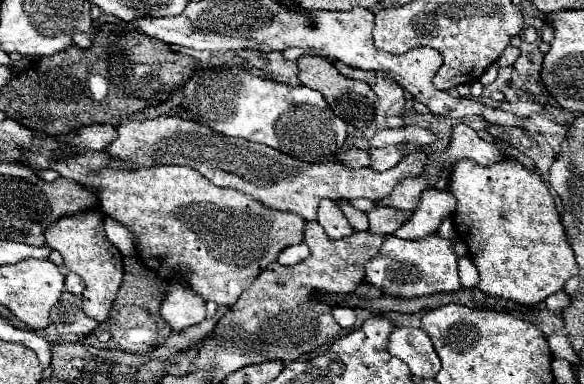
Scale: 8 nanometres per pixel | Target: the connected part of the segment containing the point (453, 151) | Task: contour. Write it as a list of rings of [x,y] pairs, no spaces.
[[[157,116],[153,120],[129,120],[125,118],[121,126],[117,128],[119,136],[113,144],[107,146],[107,152],[131,162],[133,166],[157,166],[157,164],[179,164],[189,166],[203,174],[207,180],[211,180],[219,188],[233,188],[243,194],[249,194],[251,198],[259,200],[261,204],[275,208],[275,210],[289,210],[301,214],[305,220],[317,218],[319,202],[329,200],[355,200],[355,198],[369,198],[381,202],[387,198],[393,188],[403,182],[405,178],[417,178],[421,172],[429,166],[433,166],[441,176],[451,176],[453,166],[461,158],[469,158],[481,166],[491,166],[493,162],[505,162],[509,158],[503,152],[503,144],[511,144],[507,138],[497,138],[495,142],[481,140],[467,124],[457,124],[451,130],[449,146],[445,150],[421,150],[407,154],[395,168],[389,168],[381,174],[369,168],[349,168],[341,162],[325,162],[325,164],[311,164],[301,162],[297,158],[291,158],[275,148],[269,148],[265,144],[245,142],[241,138],[231,138],[219,132],[209,130],[207,126],[201,126],[193,120],[181,118],[181,116]]]

